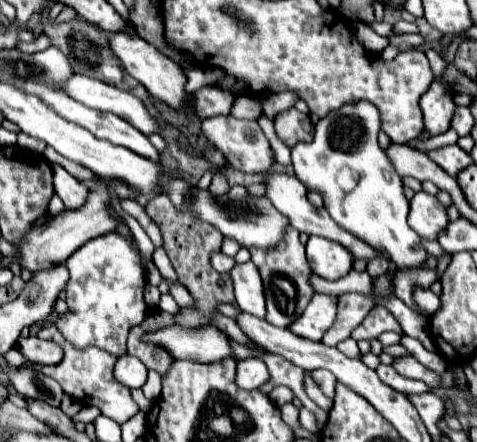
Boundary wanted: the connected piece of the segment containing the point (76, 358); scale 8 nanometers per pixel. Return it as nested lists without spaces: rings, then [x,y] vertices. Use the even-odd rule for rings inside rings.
[[[48,326],[48,328],[40,328],[40,332],[36,332],[40,338],[44,340],[54,340],[58,344],[64,346],[64,360],[58,366],[42,366],[42,364],[32,364],[30,368],[40,370],[42,374],[48,374],[50,378],[54,378],[62,390],[66,394],[70,394],[72,398],[76,398],[82,406],[98,406],[102,410],[104,416],[112,418],[118,424],[128,422],[136,412],[138,412],[138,404],[134,402],[130,390],[126,386],[120,386],[120,382],[116,382],[112,370],[116,364],[116,356],[108,354],[96,346],[92,348],[84,348],[84,350],[76,350],[68,340],[62,338],[60,330],[56,330],[56,326]]]

